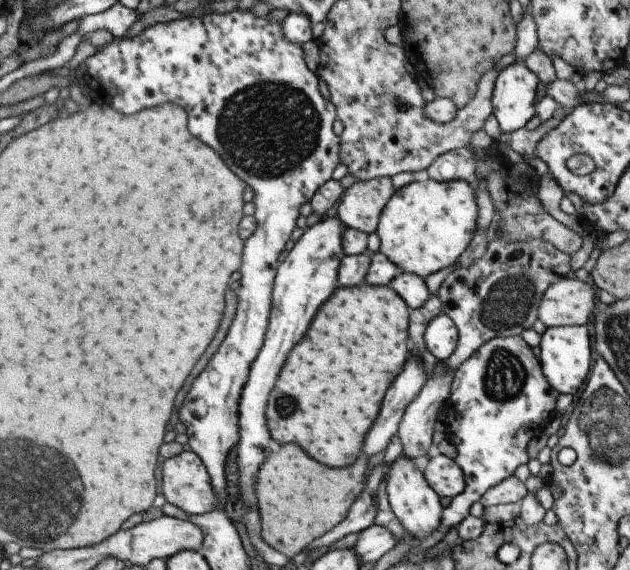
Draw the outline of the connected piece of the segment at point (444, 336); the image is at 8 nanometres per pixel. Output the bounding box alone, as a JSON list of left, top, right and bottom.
[422,313,458,361]

